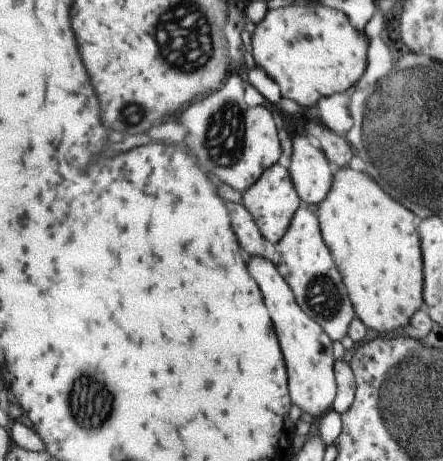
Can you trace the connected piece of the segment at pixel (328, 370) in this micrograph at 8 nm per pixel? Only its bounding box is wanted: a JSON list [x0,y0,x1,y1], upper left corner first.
[250,256,339,418]

